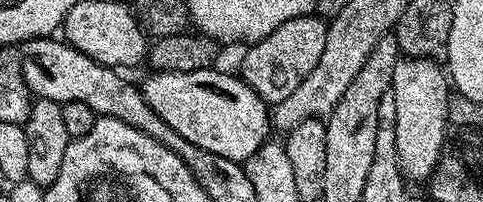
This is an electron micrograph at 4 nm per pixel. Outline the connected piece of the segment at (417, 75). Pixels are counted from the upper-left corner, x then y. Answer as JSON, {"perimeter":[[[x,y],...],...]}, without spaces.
{"perimeter":[[[400,57],[397,61],[397,69],[393,69],[391,92],[393,93],[393,106],[397,108],[397,121],[395,122],[397,157],[403,170],[404,180],[430,180],[431,174],[434,173],[435,168],[439,165],[439,159],[443,155],[443,145],[447,141],[448,72],[434,59],[409,59]]]}

